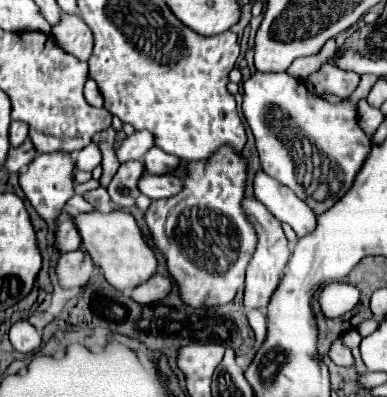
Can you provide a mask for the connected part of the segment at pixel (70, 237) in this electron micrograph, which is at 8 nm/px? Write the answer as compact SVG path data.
M64 212L60 216L60 226L56 228L56 248L60 252L68 252L68 250L78 250L82 240L80 240L80 234L78 234L78 228L76 224L72 222L72 214Z

